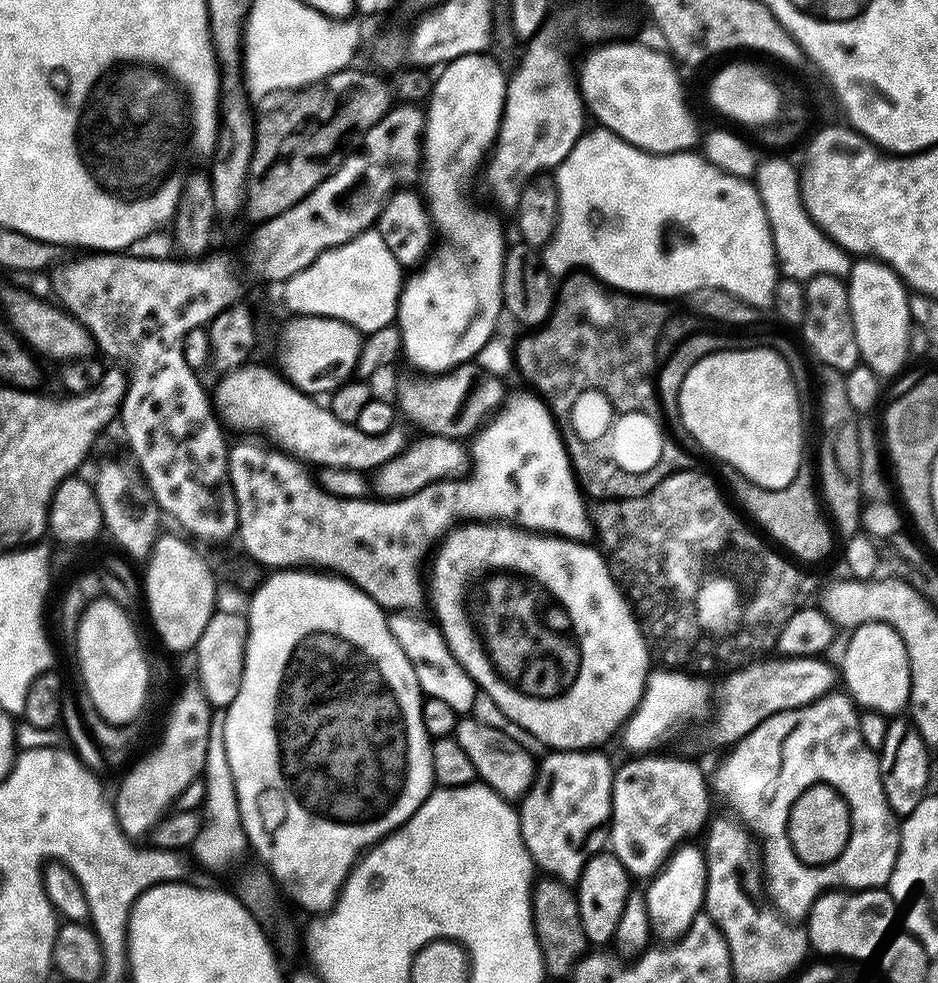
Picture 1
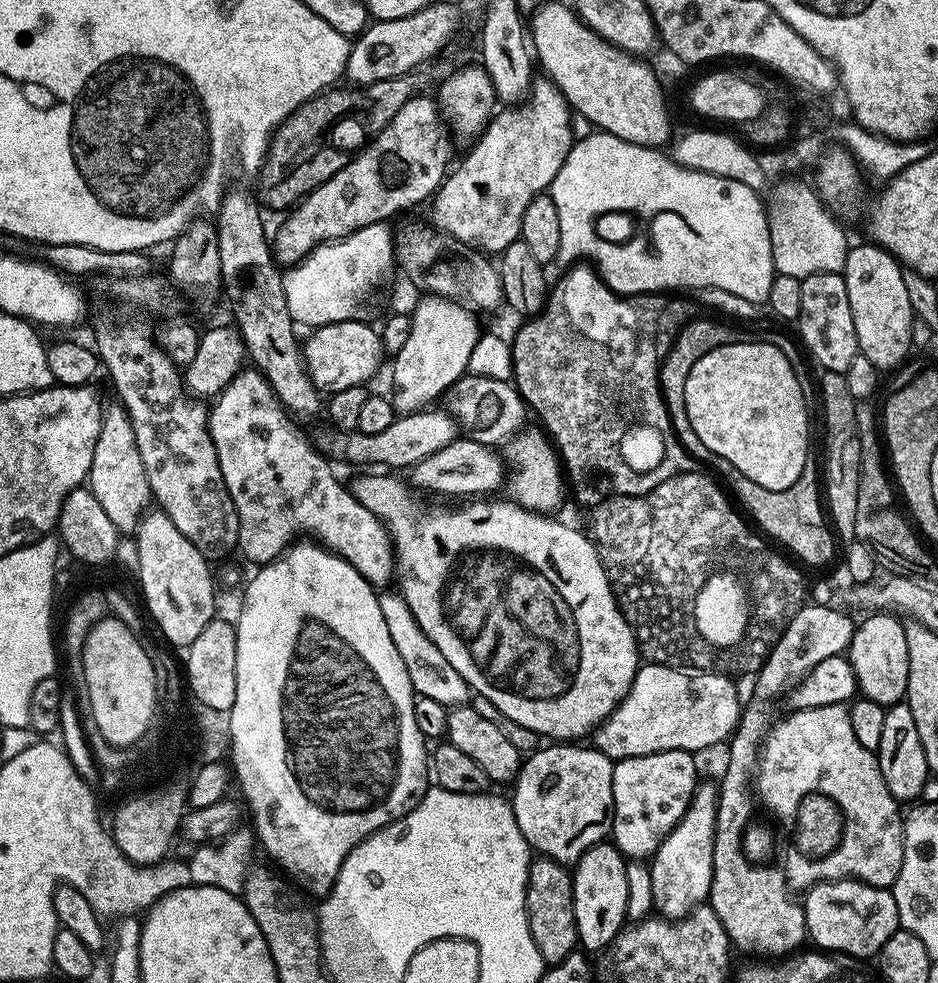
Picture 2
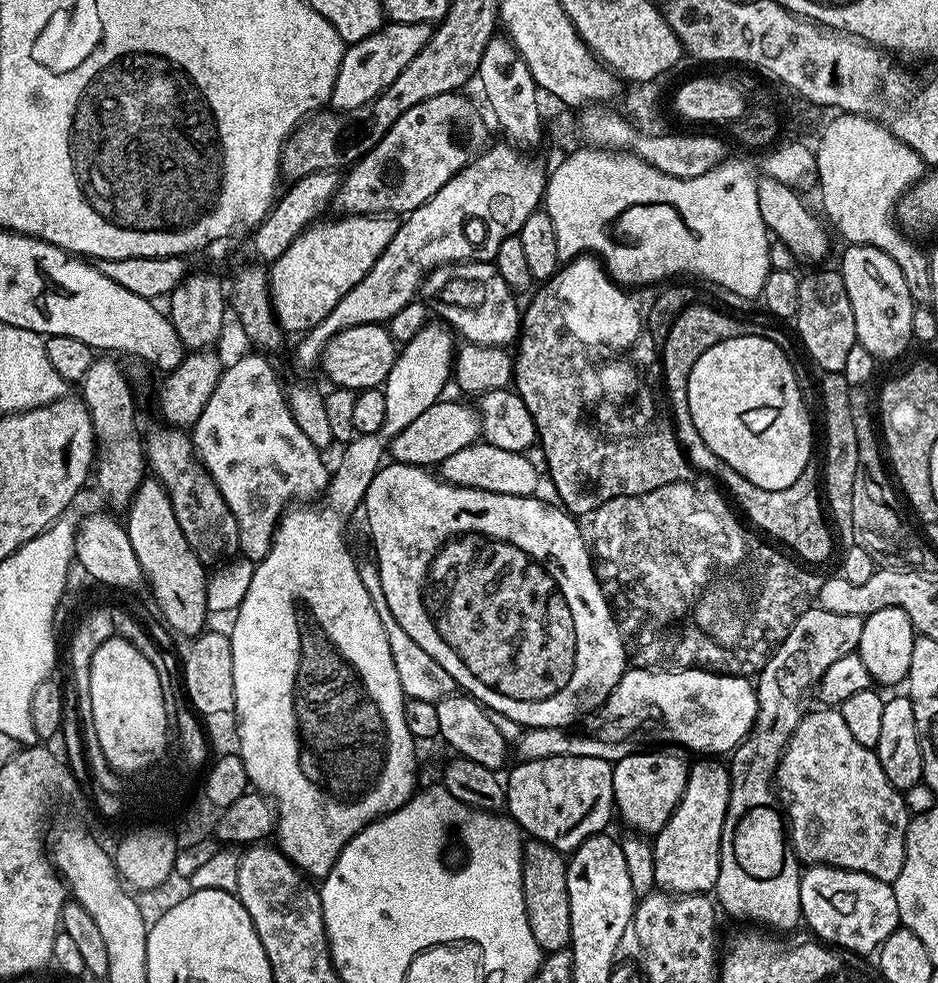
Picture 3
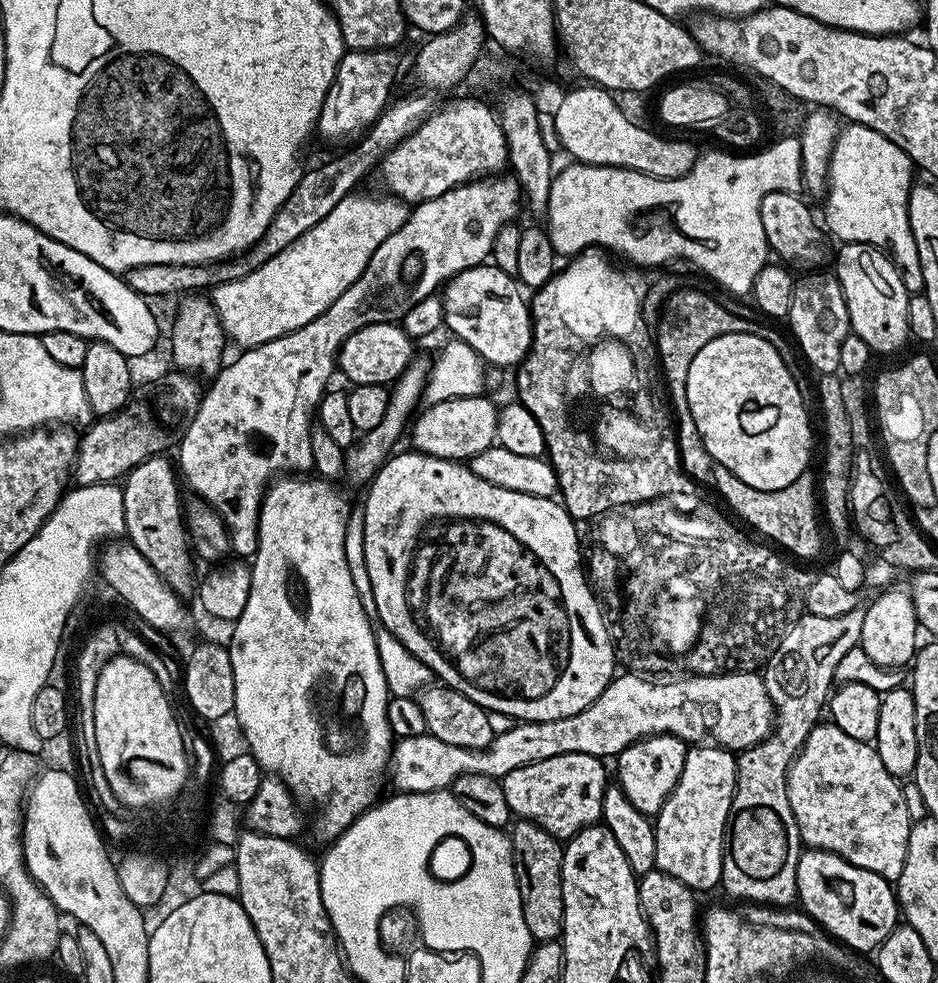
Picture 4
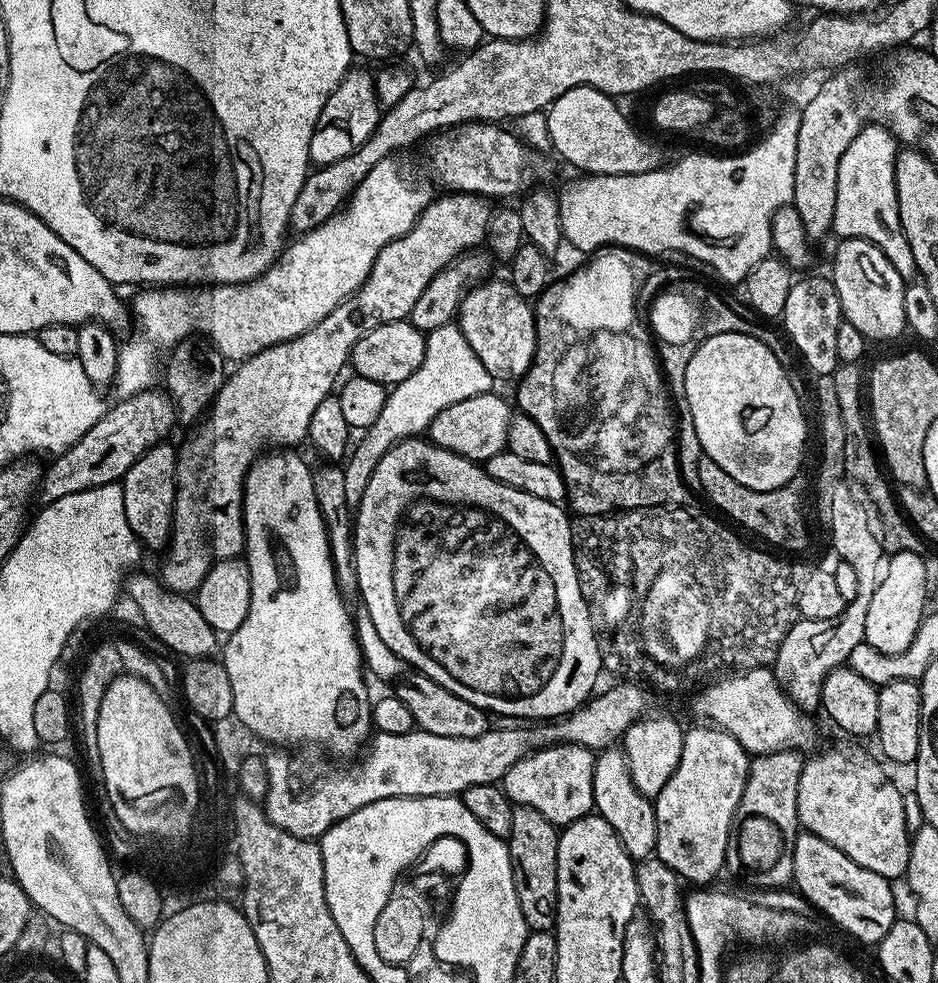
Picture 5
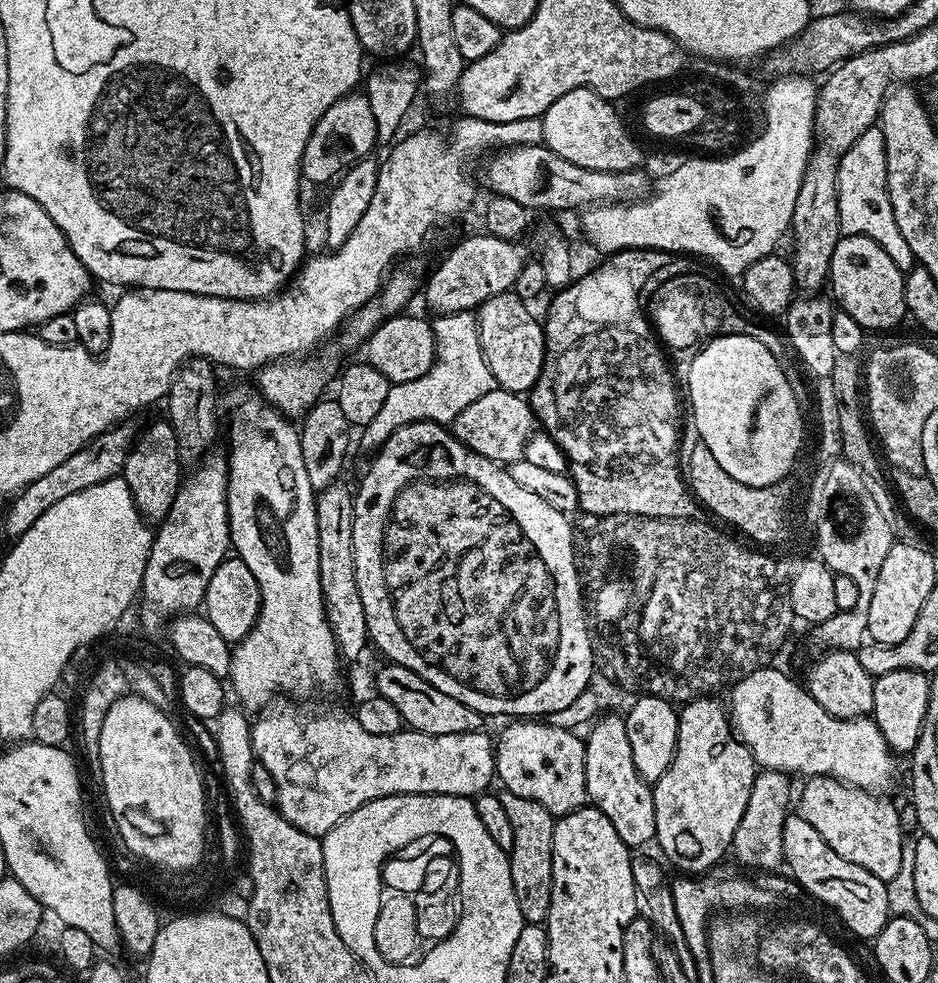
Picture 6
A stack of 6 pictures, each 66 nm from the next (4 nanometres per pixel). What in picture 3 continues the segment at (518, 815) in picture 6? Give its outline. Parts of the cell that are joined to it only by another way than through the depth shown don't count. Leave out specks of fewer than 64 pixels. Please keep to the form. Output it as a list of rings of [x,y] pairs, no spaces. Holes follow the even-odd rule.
[[[528,838],[523,841],[520,861],[526,918],[530,922],[530,934],[534,934],[534,942],[538,942],[541,953],[544,954],[568,948],[572,942],[572,931],[570,894],[566,890],[568,861],[565,853],[554,850],[554,846],[546,842]]]

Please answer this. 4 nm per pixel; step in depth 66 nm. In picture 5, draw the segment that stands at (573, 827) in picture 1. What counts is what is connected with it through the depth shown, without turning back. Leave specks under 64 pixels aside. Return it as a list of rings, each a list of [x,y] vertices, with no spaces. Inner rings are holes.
[[[553,744],[533,750],[506,770],[502,787],[513,805],[529,804],[554,825],[563,826],[593,811],[594,766],[593,749],[577,744]]]

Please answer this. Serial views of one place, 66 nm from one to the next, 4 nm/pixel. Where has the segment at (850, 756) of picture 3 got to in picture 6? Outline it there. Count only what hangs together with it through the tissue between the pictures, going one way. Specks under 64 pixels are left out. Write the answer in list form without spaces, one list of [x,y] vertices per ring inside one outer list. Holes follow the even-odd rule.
[[[814,776],[814,777],[805,779],[803,781],[803,784],[804,784],[804,789],[802,789],[800,792],[800,808],[798,808],[799,815],[804,816],[806,818],[806,822],[810,822],[810,826],[814,826],[814,830],[818,830],[818,834],[822,834],[822,838],[830,846],[830,850],[834,850],[834,854],[838,854],[842,858],[846,858],[846,862],[854,862],[854,866],[862,866],[866,870],[870,870],[870,874],[874,874],[874,878],[878,878],[879,880],[883,880],[885,882],[892,882],[892,879],[894,879],[895,876],[899,874],[900,867],[902,867],[903,864],[905,867],[905,864],[906,864],[906,848],[905,848],[905,852],[904,852],[904,840],[906,840],[906,834],[900,828],[900,814],[899,814],[897,805],[894,806],[891,804],[890,801],[884,800],[884,799],[888,799],[888,798],[881,798],[879,795],[867,792],[866,790],[864,790],[862,788],[855,788],[853,784],[845,784],[843,780],[835,780],[834,777],[832,777],[832,776]]]

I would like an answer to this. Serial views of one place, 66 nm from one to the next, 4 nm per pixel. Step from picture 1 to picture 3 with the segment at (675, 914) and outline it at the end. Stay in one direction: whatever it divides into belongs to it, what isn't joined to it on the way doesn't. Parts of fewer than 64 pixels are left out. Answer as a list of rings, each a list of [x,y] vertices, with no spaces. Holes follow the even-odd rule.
[[[700,758],[697,760],[700,760],[700,761],[698,761],[697,764],[693,763],[691,767],[689,767],[688,781],[686,782],[686,790],[682,794],[682,798],[678,802],[678,806],[674,810],[674,814],[670,814],[670,822],[666,822],[666,826],[662,826],[662,830],[660,832],[655,833],[654,843],[652,844],[652,853],[654,854],[654,878],[656,879],[656,883],[657,885],[659,885],[661,889],[663,889],[663,891],[670,892],[673,894],[708,894],[708,893],[711,893],[713,889],[715,889],[716,879],[718,878],[718,866],[720,865],[720,843],[722,842],[722,826],[724,825],[724,819],[726,818],[726,810],[728,809],[728,799],[730,798],[730,786],[732,785],[732,783],[730,782],[730,778],[728,777],[727,767],[725,767],[723,763],[720,765],[719,762],[716,761],[719,759]]]

